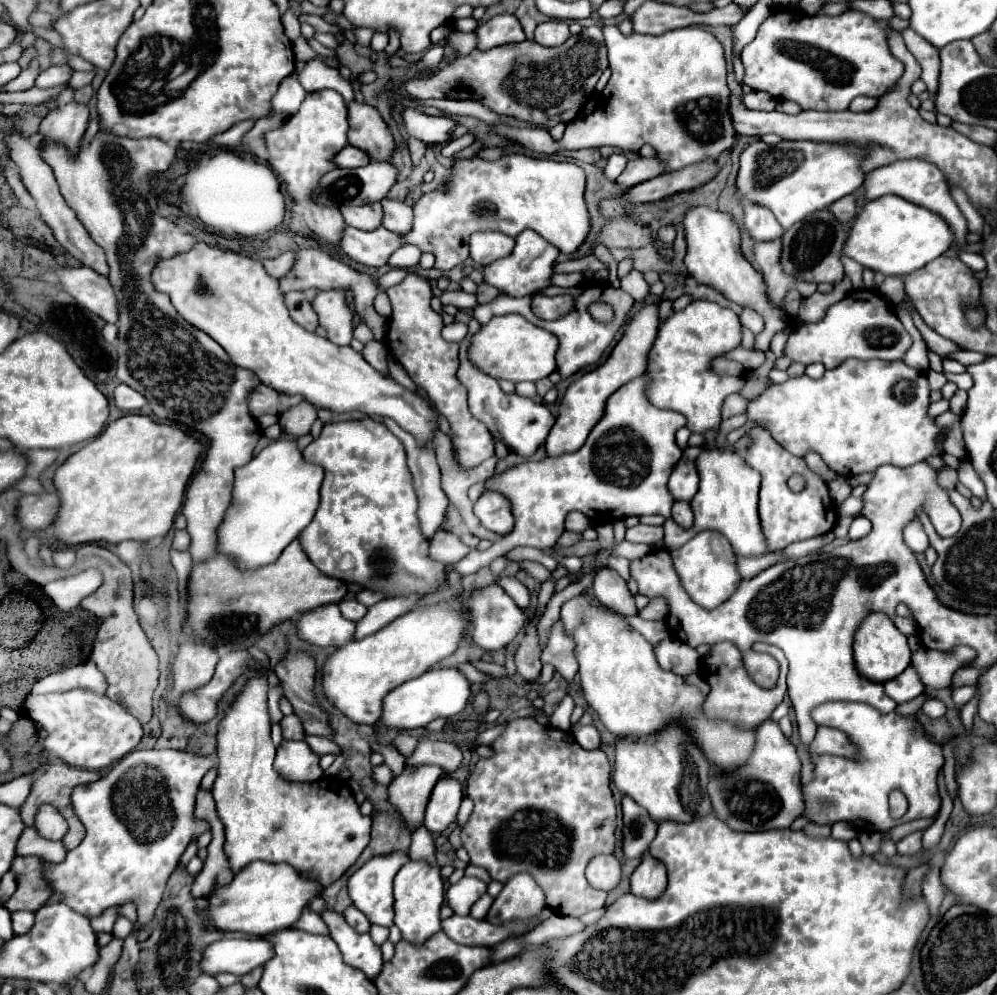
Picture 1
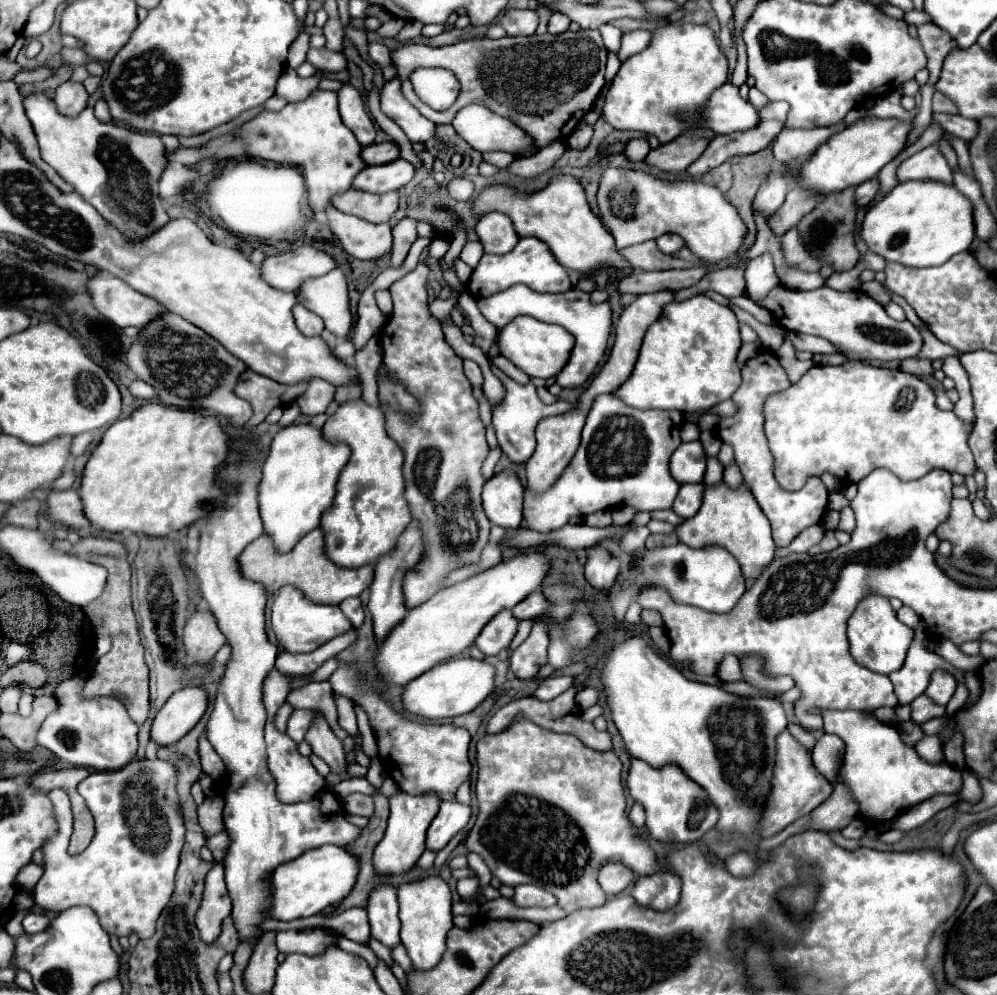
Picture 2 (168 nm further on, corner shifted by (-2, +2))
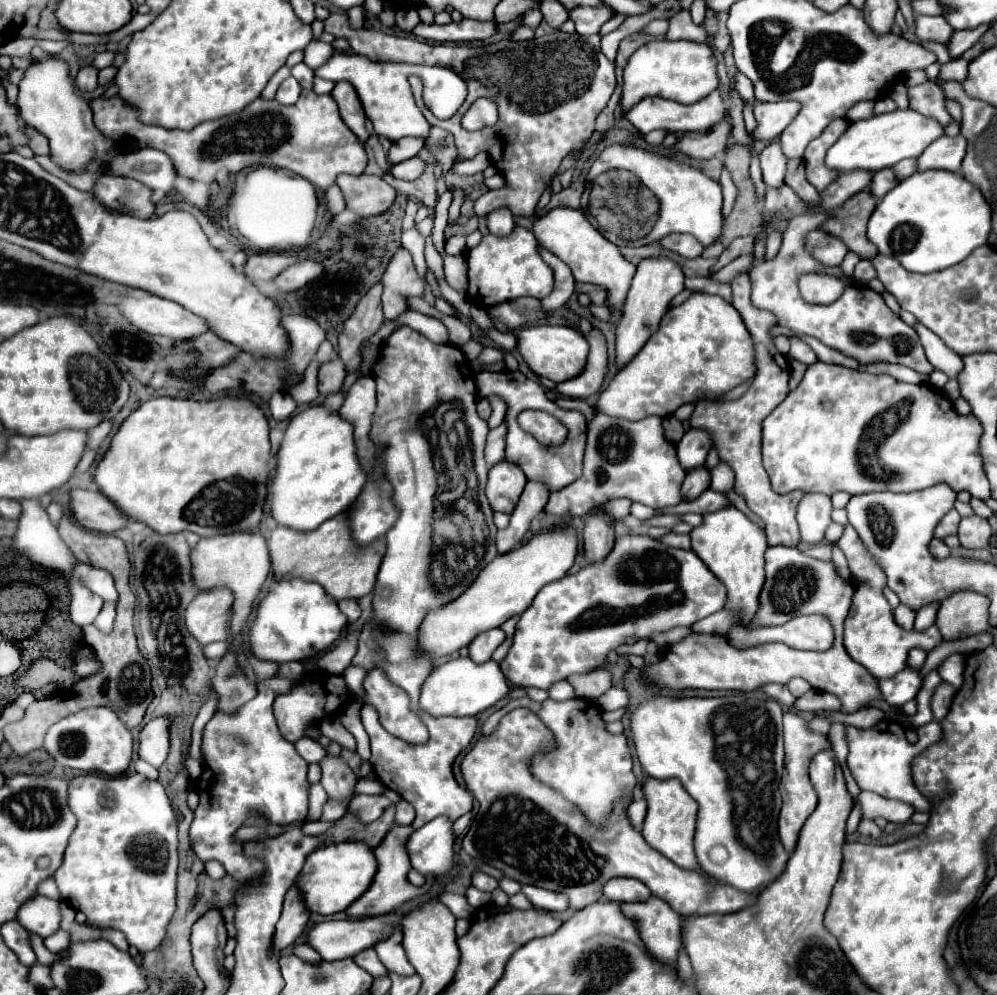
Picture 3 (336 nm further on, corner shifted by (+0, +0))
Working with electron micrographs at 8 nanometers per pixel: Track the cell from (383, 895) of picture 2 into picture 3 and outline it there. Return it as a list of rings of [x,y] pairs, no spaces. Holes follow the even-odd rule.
[[[398,930],[386,942],[380,942],[380,946],[376,948],[376,954],[390,972],[396,972],[400,976],[412,976],[416,972],[406,958],[406,952],[402,948],[402,932]]]

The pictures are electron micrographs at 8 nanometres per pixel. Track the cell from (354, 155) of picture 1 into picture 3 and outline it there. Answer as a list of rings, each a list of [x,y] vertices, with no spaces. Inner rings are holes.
[[[402,138],[402,140],[398,140],[398,142],[392,144],[388,156],[390,156],[390,160],[394,164],[404,162],[408,158],[418,156],[418,152],[424,148],[424,142],[426,142],[426,138]]]

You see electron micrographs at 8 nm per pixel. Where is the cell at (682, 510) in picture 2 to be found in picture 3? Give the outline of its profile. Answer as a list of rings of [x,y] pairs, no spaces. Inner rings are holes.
[[[700,466],[696,470],[688,470],[686,480],[682,484],[684,500],[698,498],[706,488],[710,488],[710,470],[706,466]]]

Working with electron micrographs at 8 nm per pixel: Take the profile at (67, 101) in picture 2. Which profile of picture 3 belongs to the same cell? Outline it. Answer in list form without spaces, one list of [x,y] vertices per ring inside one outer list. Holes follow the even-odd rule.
[[[84,66],[76,76],[76,86],[82,92],[92,92],[94,88],[98,88],[98,68]]]

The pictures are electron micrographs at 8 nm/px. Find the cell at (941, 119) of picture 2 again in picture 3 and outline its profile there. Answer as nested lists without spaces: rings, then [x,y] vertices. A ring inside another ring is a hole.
[[[924,82],[918,86],[910,86],[908,88],[908,98],[910,98],[910,108],[914,108],[916,112],[936,118],[938,122],[942,122],[944,126],[948,122],[952,122],[952,116],[946,110],[946,96],[942,92],[942,88],[936,82]]]

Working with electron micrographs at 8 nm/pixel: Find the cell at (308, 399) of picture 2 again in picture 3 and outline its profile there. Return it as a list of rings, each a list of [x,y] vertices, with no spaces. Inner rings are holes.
[[[334,356],[330,362],[326,362],[318,372],[318,390],[320,394],[332,394],[336,392],[346,378],[346,368],[340,356]]]

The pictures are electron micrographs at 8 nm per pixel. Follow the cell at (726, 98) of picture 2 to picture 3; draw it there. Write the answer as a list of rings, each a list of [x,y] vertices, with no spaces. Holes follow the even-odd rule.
[[[714,90],[710,96],[706,96],[704,100],[696,102],[696,104],[678,104],[674,100],[664,100],[658,96],[648,96],[642,98],[638,104],[634,104],[628,112],[626,112],[626,120],[640,132],[640,134],[648,134],[652,130],[668,130],[668,132],[700,132],[700,130],[708,130],[710,126],[718,124],[718,120],[722,120],[726,114],[724,108],[724,98],[720,96],[718,90]]]

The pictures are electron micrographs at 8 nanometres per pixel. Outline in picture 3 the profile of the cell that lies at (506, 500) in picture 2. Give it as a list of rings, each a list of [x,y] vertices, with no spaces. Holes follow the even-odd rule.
[[[500,460],[490,468],[486,496],[490,500],[492,510],[510,514],[526,486],[526,474],[510,460]]]

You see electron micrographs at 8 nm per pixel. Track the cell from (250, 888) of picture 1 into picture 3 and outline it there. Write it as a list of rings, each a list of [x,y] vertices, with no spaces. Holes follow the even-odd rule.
[[[342,842],[342,844],[330,844],[324,848],[314,850],[302,868],[302,886],[306,886],[306,906],[310,906],[310,912],[320,914],[336,914],[346,910],[352,902],[358,900],[374,880],[378,870],[378,862],[374,856],[374,850],[366,842]]]

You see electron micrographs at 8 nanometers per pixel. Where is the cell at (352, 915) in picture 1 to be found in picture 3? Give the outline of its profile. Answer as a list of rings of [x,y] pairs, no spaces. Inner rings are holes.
[[[374,948],[364,950],[362,954],[354,956],[352,960],[354,960],[360,968],[364,968],[364,970],[366,970],[372,978],[382,978],[382,976],[388,976],[388,970],[386,970],[386,966],[382,966],[382,962],[378,960],[378,956],[376,956]]]

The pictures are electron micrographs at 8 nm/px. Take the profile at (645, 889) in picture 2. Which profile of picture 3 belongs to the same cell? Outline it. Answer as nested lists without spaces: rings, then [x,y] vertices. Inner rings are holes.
[[[650,896],[646,902],[620,904],[620,910],[638,928],[646,950],[658,962],[674,968],[680,950],[682,916],[676,914],[670,904],[654,896]]]

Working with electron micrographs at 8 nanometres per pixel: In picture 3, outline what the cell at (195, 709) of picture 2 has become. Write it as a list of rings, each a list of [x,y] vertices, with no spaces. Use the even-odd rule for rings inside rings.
[[[158,718],[150,720],[140,732],[140,744],[138,744],[140,758],[152,764],[154,768],[160,768],[162,762],[166,760],[168,746],[170,738],[166,734],[166,722],[158,722]]]

